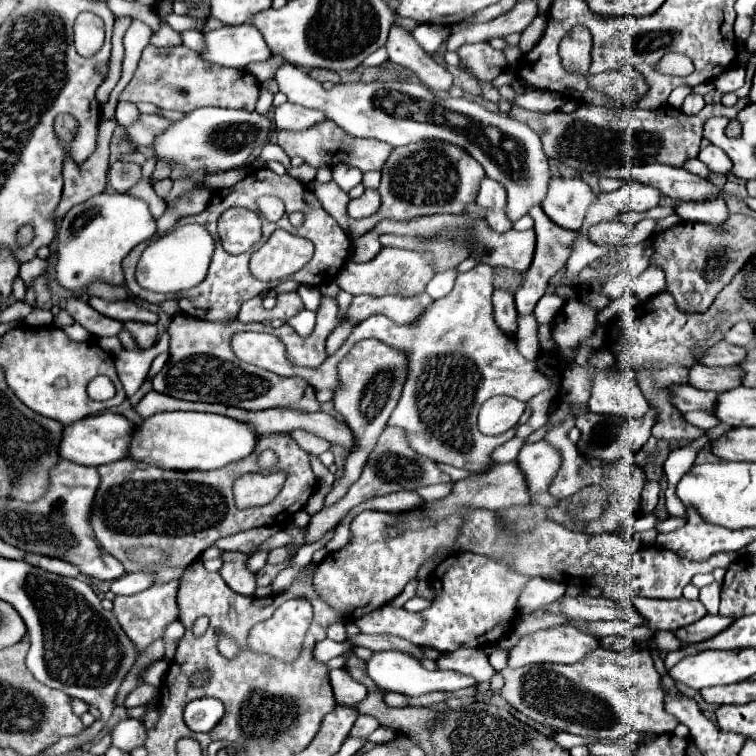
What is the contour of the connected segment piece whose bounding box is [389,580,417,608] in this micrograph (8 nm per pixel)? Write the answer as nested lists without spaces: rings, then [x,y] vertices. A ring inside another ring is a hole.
[[[411,580],[411,582],[405,586],[405,590],[403,590],[395,600],[391,600],[389,604],[401,608],[407,600],[411,600],[411,598],[415,598],[415,596],[417,596],[417,580]]]

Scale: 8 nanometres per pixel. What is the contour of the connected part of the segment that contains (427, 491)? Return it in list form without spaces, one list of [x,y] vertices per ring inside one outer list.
[[[439,484],[439,486],[425,486],[425,488],[417,488],[415,494],[419,494],[425,500],[437,500],[447,496],[447,492],[451,492],[453,484]]]

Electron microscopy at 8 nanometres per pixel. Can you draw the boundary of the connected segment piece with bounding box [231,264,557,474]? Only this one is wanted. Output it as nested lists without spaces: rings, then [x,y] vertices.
[[[477,264],[469,272],[459,272],[453,290],[429,306],[417,324],[397,326],[387,316],[369,316],[367,320],[359,322],[341,348],[317,368],[291,365],[283,342],[265,332],[237,332],[231,338],[231,348],[239,360],[271,370],[279,376],[301,377],[316,391],[337,388],[337,365],[355,342],[377,338],[389,346],[401,348],[409,356],[409,378],[403,388],[403,396],[389,418],[389,426],[403,428],[409,444],[423,456],[483,474],[493,466],[493,450],[511,440],[517,428],[511,428],[499,436],[481,434],[477,428],[481,404],[499,394],[527,402],[557,380],[557,376],[551,378],[551,374],[541,372],[537,360],[523,360],[523,356],[517,352],[515,340],[499,330],[493,320],[491,294],[493,268],[487,264]]]

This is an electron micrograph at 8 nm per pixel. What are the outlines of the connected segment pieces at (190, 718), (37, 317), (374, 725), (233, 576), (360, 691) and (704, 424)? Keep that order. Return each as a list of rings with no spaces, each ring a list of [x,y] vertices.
[[[215,698],[191,700],[185,708],[185,724],[193,732],[209,732],[223,718],[223,704]]]
[[[34,308],[33,311],[24,319],[24,324],[30,328],[40,328],[49,326],[53,323],[53,315],[50,310]]]
[[[361,714],[359,720],[355,720],[353,728],[351,728],[351,736],[353,738],[367,738],[373,730],[379,728],[379,722],[373,718],[373,716],[367,716],[367,714]]]
[[[221,552],[223,566],[219,570],[221,578],[227,582],[231,590],[243,596],[253,596],[255,594],[255,572],[247,568],[247,554],[241,552]]]
[[[345,668],[331,670],[331,686],[338,705],[354,706],[367,696],[367,688],[351,678]]]
[[[687,412],[685,420],[689,420],[691,424],[697,424],[703,430],[709,430],[709,428],[715,428],[721,424],[721,420],[717,416],[707,414],[707,412]]]

